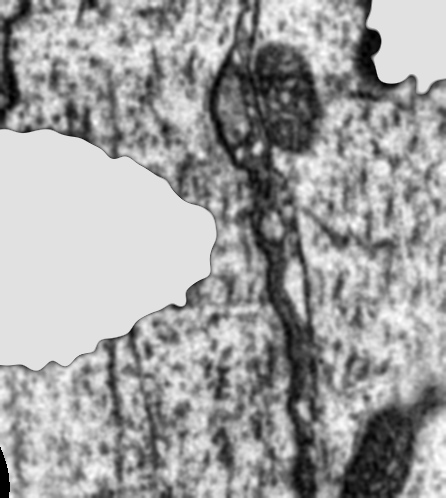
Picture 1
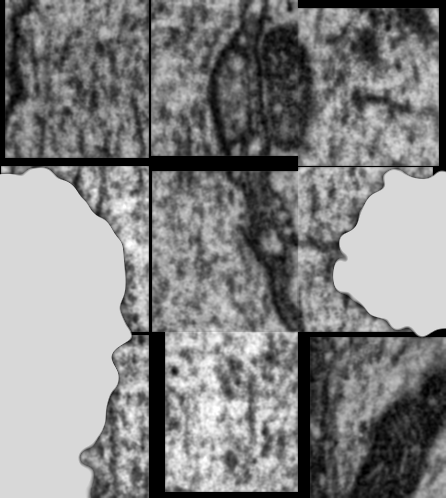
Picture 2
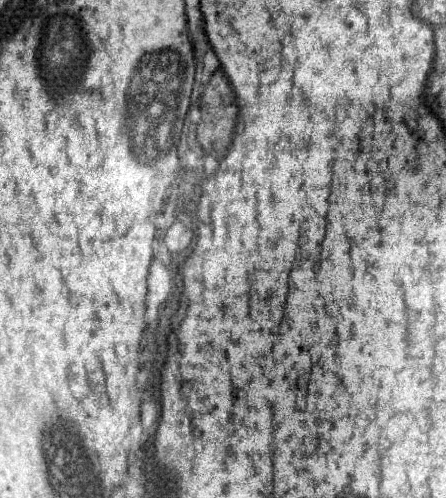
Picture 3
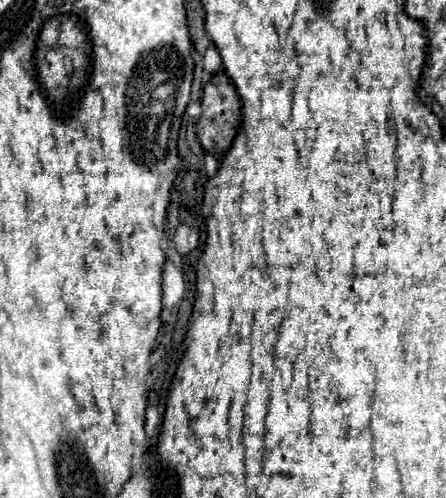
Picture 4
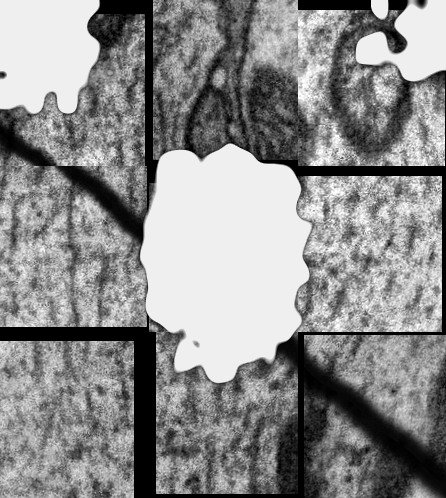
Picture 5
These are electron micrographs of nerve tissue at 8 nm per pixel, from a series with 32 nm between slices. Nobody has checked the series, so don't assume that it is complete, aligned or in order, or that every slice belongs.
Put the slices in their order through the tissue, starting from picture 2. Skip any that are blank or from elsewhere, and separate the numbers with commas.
2, 1, 3, 4, 5

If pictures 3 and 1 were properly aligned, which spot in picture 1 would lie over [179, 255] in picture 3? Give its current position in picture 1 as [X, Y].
[271, 248]

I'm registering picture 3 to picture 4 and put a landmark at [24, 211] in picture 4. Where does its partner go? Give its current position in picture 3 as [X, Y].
[18, 210]

